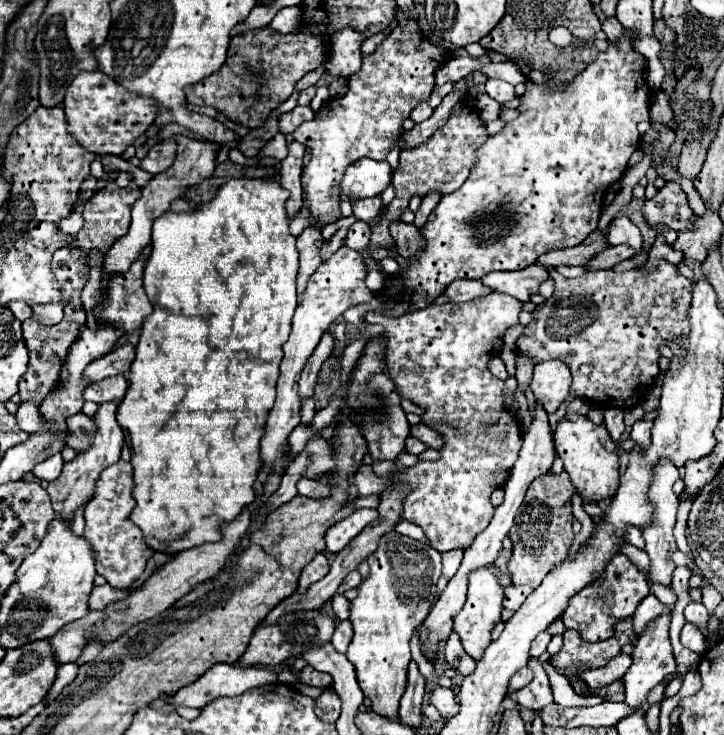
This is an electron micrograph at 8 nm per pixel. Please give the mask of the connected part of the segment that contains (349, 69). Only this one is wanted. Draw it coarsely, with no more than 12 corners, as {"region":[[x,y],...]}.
{"region":[[334,32],[326,74],[350,78],[360,70],[362,36]]}

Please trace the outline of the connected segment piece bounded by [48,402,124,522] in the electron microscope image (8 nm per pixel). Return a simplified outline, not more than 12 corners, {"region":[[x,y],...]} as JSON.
{"region":[[116,402],[94,418],[88,452],[64,464],[48,484],[60,518],[92,500],[104,468],[120,460],[124,434]]}

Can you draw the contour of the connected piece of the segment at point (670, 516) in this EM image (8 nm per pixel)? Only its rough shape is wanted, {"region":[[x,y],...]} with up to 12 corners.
{"region":[[660,460],[648,492],[654,520],[642,530],[648,580],[670,586],[676,552],[678,470]]}

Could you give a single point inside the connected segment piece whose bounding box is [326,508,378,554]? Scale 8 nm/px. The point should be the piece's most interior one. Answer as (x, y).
(342, 532)

